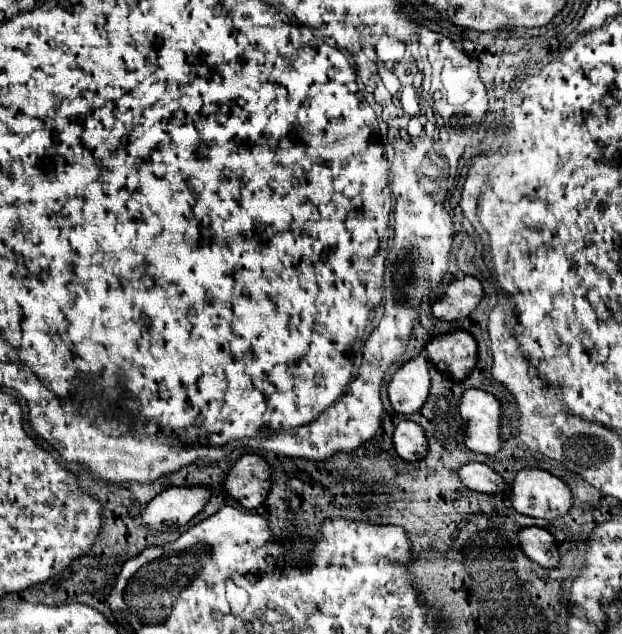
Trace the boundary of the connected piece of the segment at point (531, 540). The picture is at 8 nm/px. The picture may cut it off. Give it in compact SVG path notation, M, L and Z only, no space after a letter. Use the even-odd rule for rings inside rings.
M538 526L530 528L520 528L518 530L518 544L520 550L536 564L544 568L554 568L558 566L558 550L554 536Z

